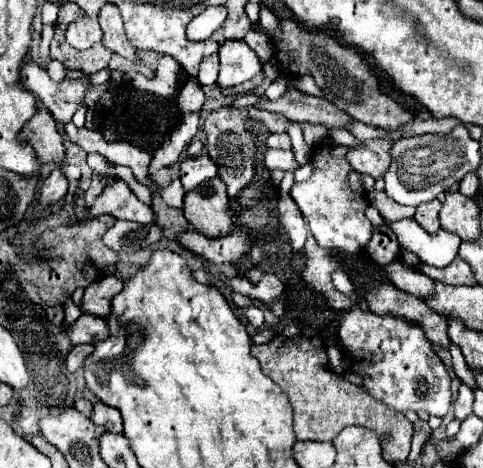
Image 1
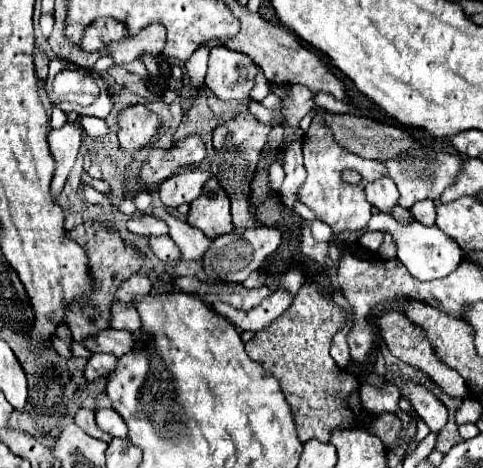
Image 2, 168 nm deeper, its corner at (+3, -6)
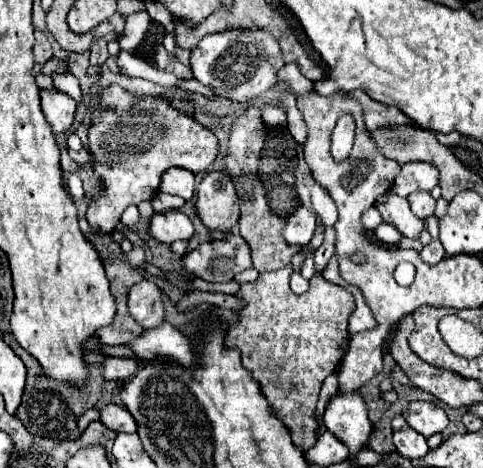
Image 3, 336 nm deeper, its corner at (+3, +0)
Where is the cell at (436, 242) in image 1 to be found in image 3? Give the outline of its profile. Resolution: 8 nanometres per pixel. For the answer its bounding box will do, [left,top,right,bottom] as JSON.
[420,240,444,264]

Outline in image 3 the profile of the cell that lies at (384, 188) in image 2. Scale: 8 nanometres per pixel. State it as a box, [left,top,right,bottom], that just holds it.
[376,192,426,238]

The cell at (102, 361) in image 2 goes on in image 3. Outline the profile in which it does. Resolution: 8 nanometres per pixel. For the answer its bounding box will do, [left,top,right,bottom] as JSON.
[102,356,140,382]

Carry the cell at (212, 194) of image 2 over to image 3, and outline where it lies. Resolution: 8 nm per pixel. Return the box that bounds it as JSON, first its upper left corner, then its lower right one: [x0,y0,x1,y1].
[196,172,238,232]

